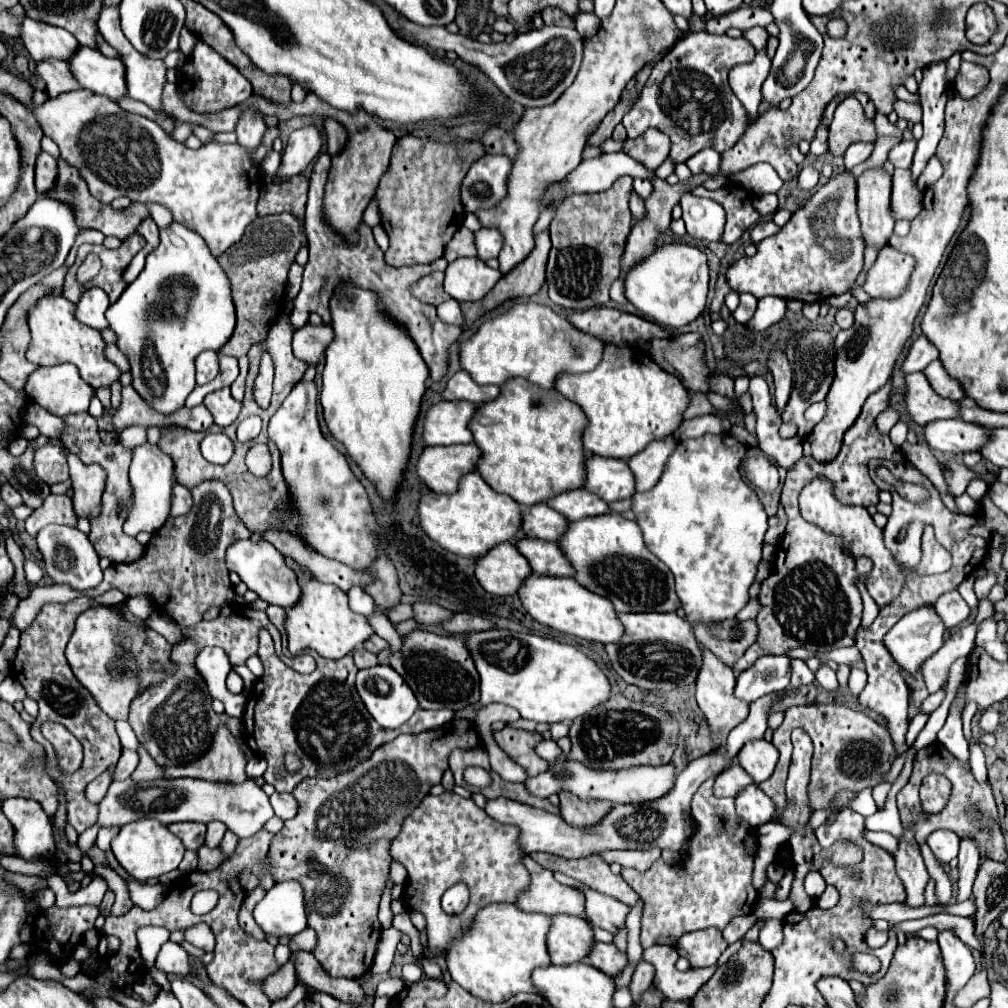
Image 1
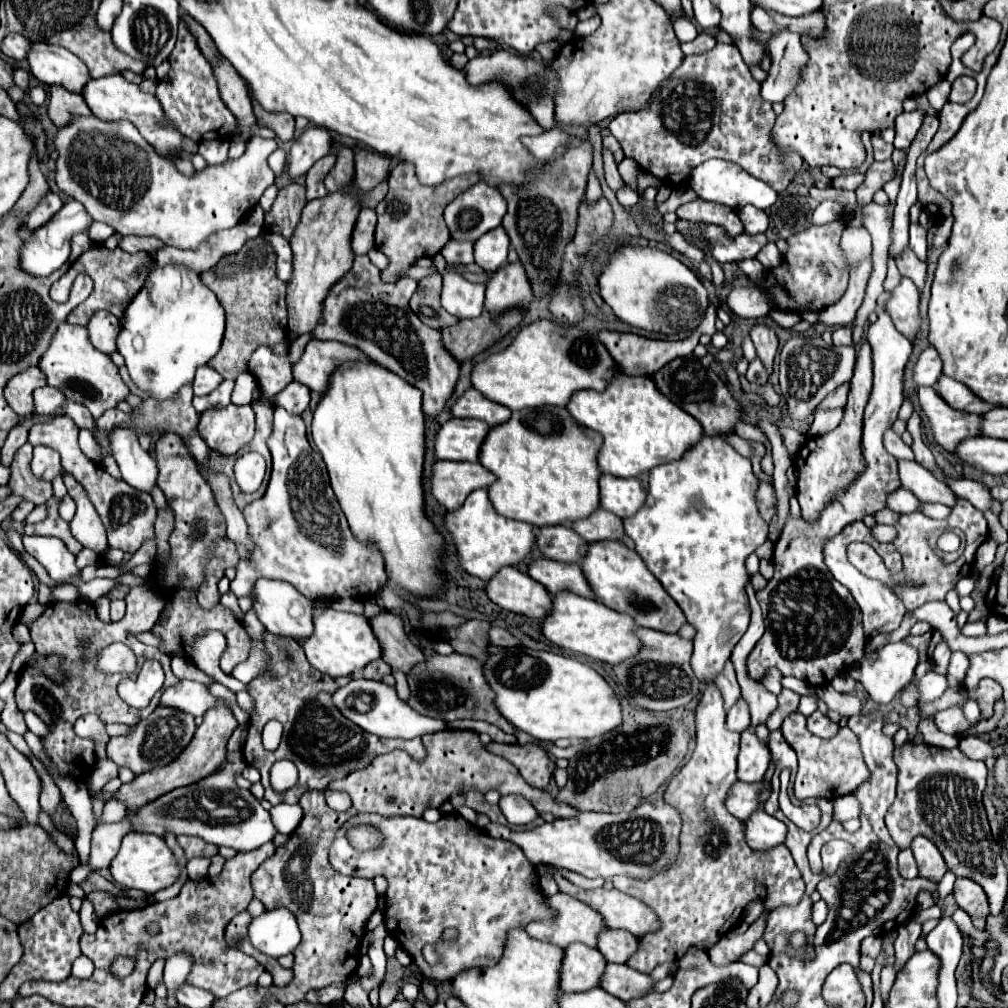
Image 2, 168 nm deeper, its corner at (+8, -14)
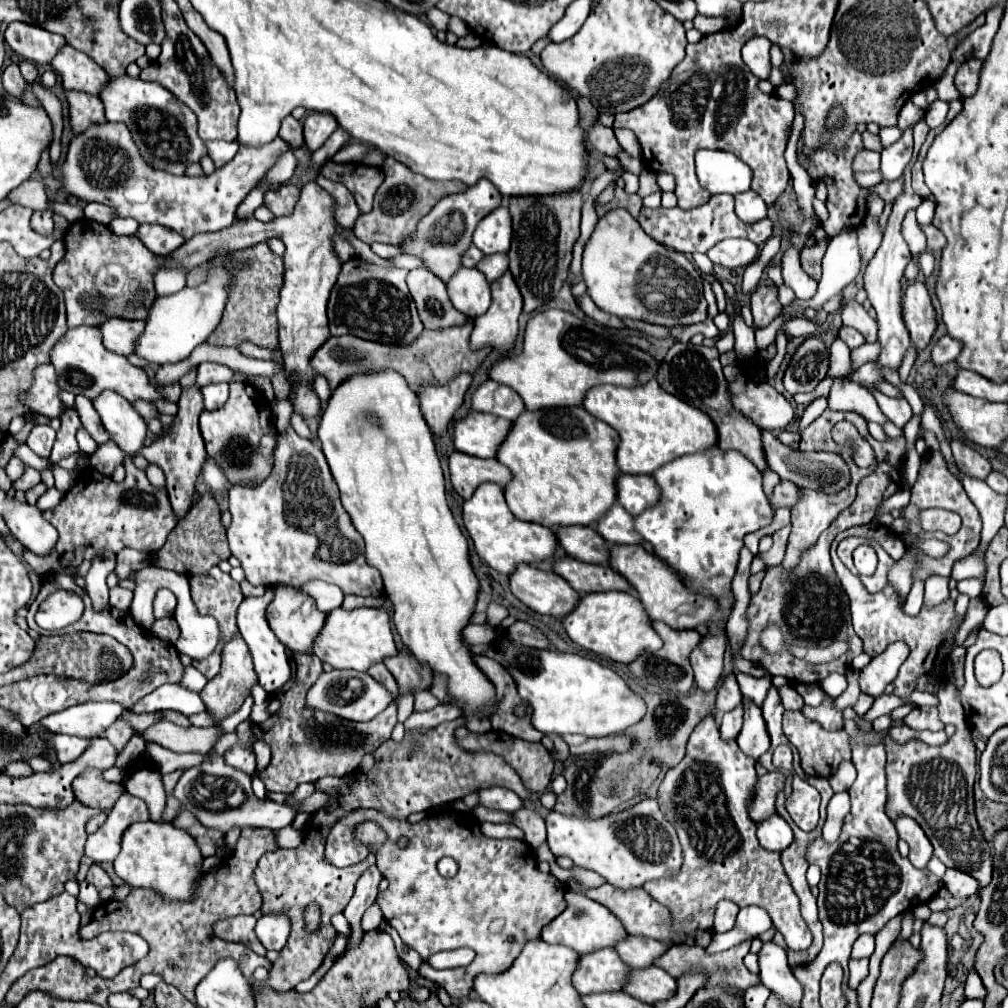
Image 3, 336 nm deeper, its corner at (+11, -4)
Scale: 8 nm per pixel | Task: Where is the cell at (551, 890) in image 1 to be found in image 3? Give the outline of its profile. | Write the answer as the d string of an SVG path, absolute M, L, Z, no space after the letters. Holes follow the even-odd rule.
M571 890L567 892L567 908L565 908L565 912L559 914L557 920L547 924L545 932L541 934L541 938L545 942L573 948L579 954L591 954L591 952L601 950L601 948L615 948L615 944L625 940L627 936L629 934L623 928L621 920L617 920L617 916L613 916L605 906L597 904L595 900L587 898L585 894L571 892Z

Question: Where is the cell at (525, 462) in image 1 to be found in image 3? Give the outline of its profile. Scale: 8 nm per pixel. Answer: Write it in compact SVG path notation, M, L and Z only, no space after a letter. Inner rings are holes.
M573 406L573 408L549 408L549 410L541 410L541 412L523 412L517 422L513 422L513 428L509 432L509 436L505 438L505 444L501 444L499 448L499 454L497 454L497 460L501 464L505 464L511 472L513 472L513 480L505 486L505 500L507 500L507 506L509 510L519 518L519 520L525 520L525 522L535 522L535 524L541 524L541 526L547 526L547 528L559 528L559 526L573 526L573 524L579 524L579 526L595 526L609 510L611 506L615 504L617 500L617 478L621 476L621 470L617 468L617 458L615 458L615 452L617 452L617 446L619 446L619 434L613 432L613 428L601 420L597 420L595 416L591 416L583 406Z

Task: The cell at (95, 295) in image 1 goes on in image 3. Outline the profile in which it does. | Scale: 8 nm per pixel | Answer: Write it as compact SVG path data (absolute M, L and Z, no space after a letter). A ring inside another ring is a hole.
M121 318L107 320L101 326L103 344L107 350L113 350L115 354L121 354L121 356L135 354L137 338L143 330L145 330L145 322L141 320L121 320Z

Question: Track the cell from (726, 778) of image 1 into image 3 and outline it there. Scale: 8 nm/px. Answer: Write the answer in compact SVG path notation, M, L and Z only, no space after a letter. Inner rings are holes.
M775 770L775 772L767 772L765 776L759 778L757 782L757 792L755 792L755 798L753 798L753 804L751 804L751 818L753 822L761 822L761 820L767 820L769 816L777 814L775 810L775 800L777 800L777 794L785 788L785 774Z

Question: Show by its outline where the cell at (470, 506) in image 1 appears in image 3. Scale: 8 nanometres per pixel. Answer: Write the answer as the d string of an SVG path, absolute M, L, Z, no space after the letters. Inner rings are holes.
M485 482L475 490L473 498L463 504L463 524L467 526L467 532L481 560L507 576L515 572L519 564L533 564L551 558L557 548L557 536L553 530L533 522L523 522L511 514L499 484Z

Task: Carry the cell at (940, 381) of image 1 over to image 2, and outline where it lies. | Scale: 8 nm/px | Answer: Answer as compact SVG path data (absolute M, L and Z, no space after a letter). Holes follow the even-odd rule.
M940 376L936 382L936 390L938 396L950 404L954 410L960 412L968 412L968 414L984 414L984 410L992 410L994 406L988 406L986 402L980 402L980 398L976 398L964 384L948 378L948 376Z

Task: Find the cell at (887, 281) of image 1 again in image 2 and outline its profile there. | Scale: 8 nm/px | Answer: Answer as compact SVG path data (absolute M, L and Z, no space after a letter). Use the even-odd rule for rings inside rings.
M904 276L900 284L890 292L890 298L884 304L884 310L892 318L896 330L908 338L914 338L920 330L918 300L920 292L916 290L914 282L908 276Z

